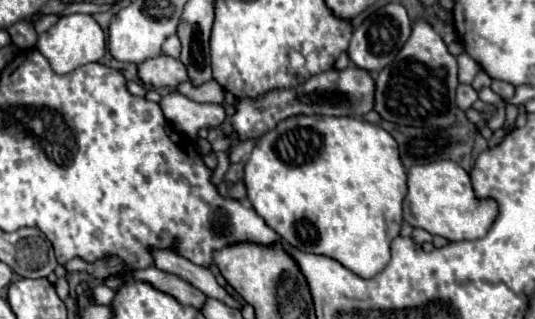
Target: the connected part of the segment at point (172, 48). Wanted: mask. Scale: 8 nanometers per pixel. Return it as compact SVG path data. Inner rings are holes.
M170 36L166 42L164 42L164 46L162 46L162 54L166 54L166 56L180 56L180 40L178 40L178 36Z

